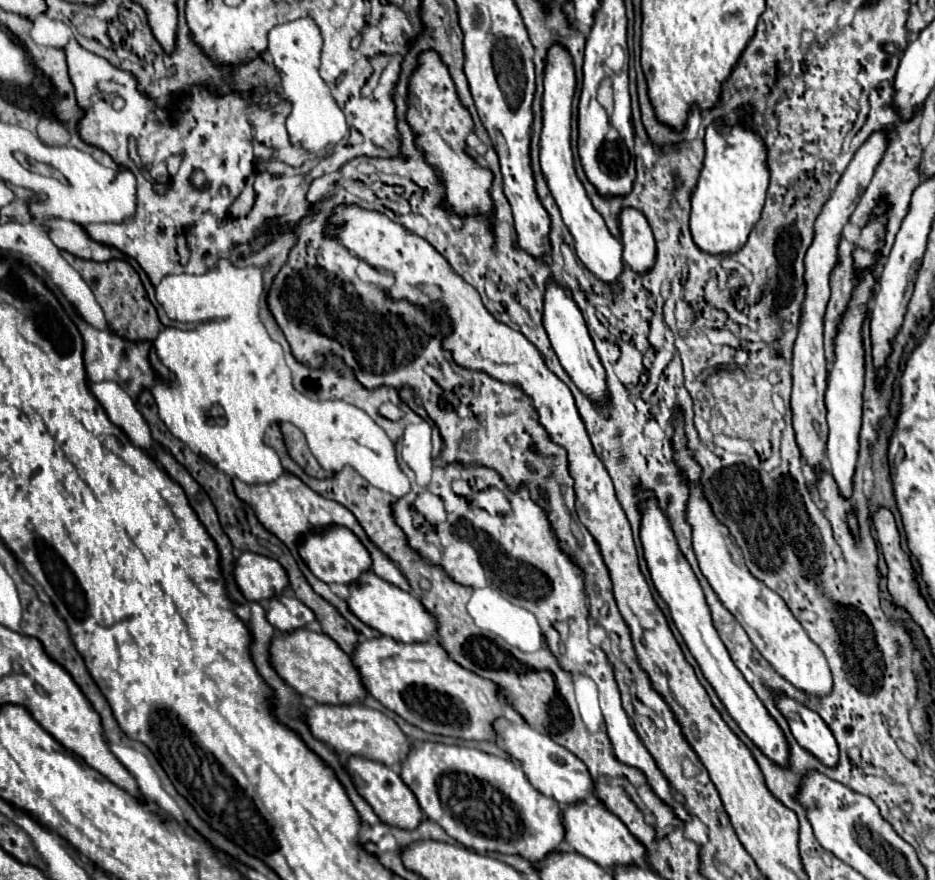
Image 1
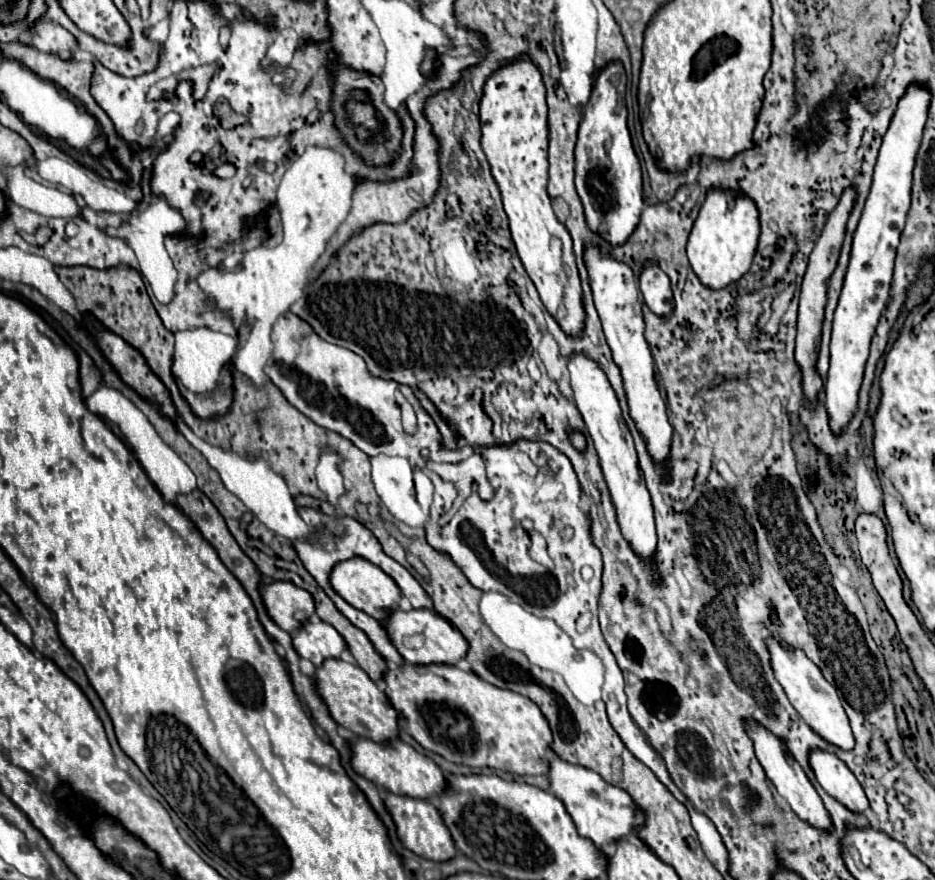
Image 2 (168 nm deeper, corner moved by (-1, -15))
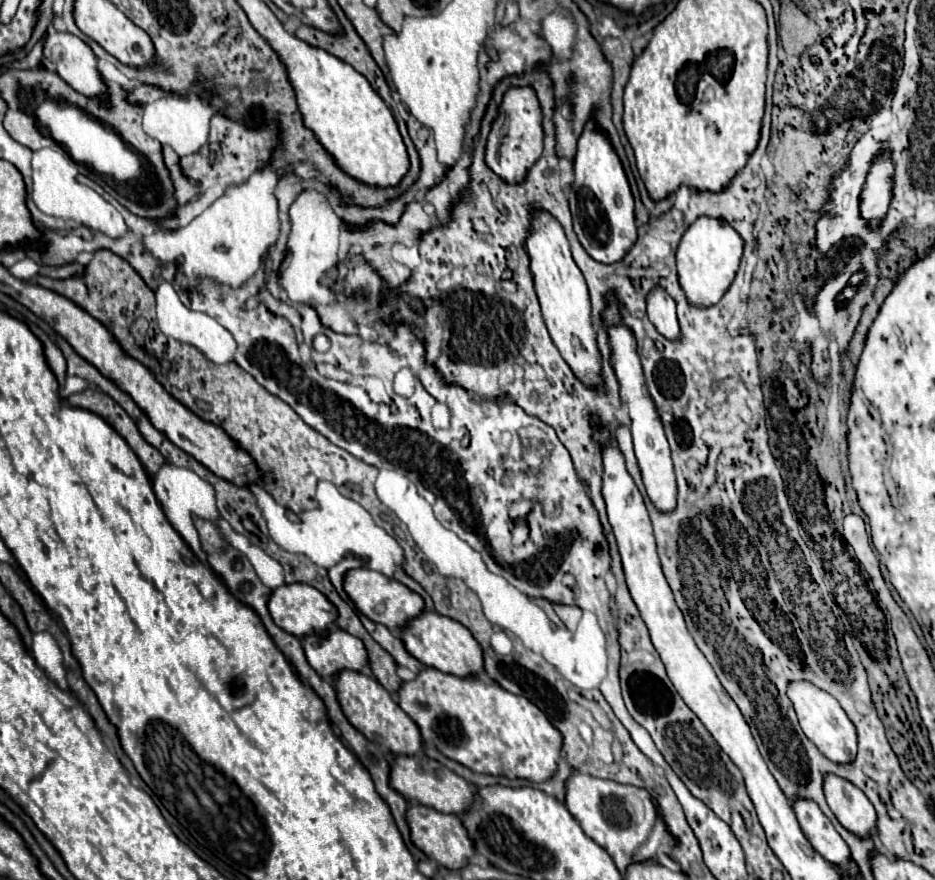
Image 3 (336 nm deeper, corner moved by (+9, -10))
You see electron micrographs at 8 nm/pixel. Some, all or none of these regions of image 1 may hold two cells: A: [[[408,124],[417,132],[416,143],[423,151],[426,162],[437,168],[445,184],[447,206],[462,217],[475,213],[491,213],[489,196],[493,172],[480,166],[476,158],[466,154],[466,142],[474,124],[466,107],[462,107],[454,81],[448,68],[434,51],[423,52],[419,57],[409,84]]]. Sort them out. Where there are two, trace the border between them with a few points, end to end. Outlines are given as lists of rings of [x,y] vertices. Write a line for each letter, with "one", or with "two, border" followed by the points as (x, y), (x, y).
A: one

